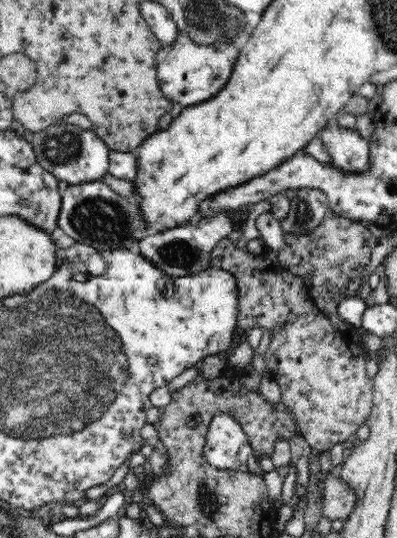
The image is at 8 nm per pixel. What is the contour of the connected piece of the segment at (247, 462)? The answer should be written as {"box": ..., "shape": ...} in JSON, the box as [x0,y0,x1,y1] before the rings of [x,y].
{"box":[205,412,261,473],"shape":[[[231,412],[215,415],[206,437],[205,459],[217,469],[239,469],[261,473],[260,460],[255,456],[242,425]]]}

